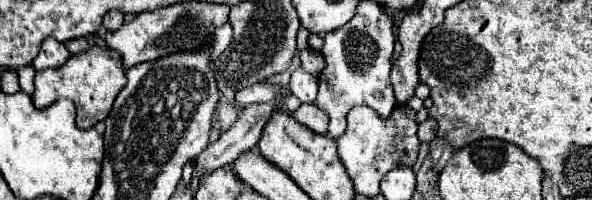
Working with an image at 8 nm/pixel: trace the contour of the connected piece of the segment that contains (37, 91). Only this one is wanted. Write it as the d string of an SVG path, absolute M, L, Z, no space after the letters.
M92 46L88 52L70 56L70 60L60 68L48 68L44 72L36 72L32 102L36 104L38 110L42 110L60 98L72 100L78 112L76 126L86 130L86 128L92 128L96 122L106 120L114 102L114 96L118 96L124 84L126 84L126 78L122 68L122 56L110 48Z

